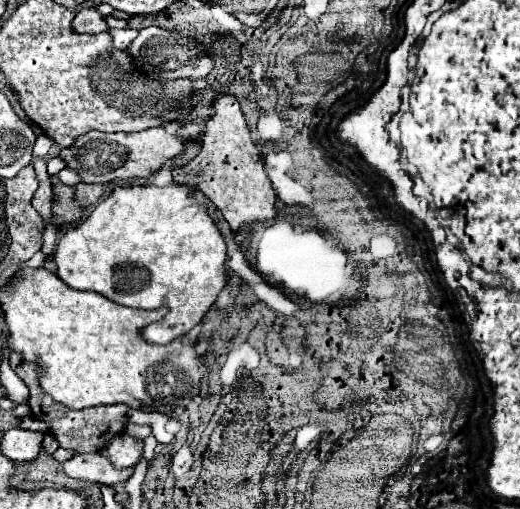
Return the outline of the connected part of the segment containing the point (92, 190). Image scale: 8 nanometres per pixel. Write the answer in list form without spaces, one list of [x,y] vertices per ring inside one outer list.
[[[77,184],[77,200],[83,206],[95,206],[97,200],[105,196],[105,186],[103,184]]]

